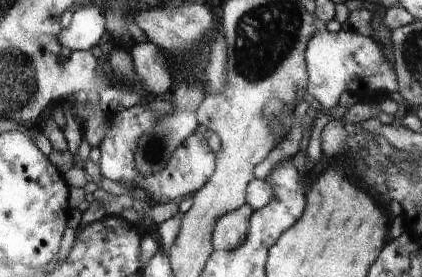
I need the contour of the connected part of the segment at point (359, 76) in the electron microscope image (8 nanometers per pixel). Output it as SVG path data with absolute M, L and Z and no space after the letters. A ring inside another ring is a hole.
M324 27L319 28L316 38L308 43L307 51L309 87L308 92L313 101L319 103L319 115L312 123L311 141L315 143L321 135L321 129L330 121L329 109L339 103L339 97L345 91L355 92L360 87L369 88L369 91L384 91L395 93L398 91L396 73L384 56L382 48L370 37L358 34L352 28L345 31L342 28L337 32L330 32Z

